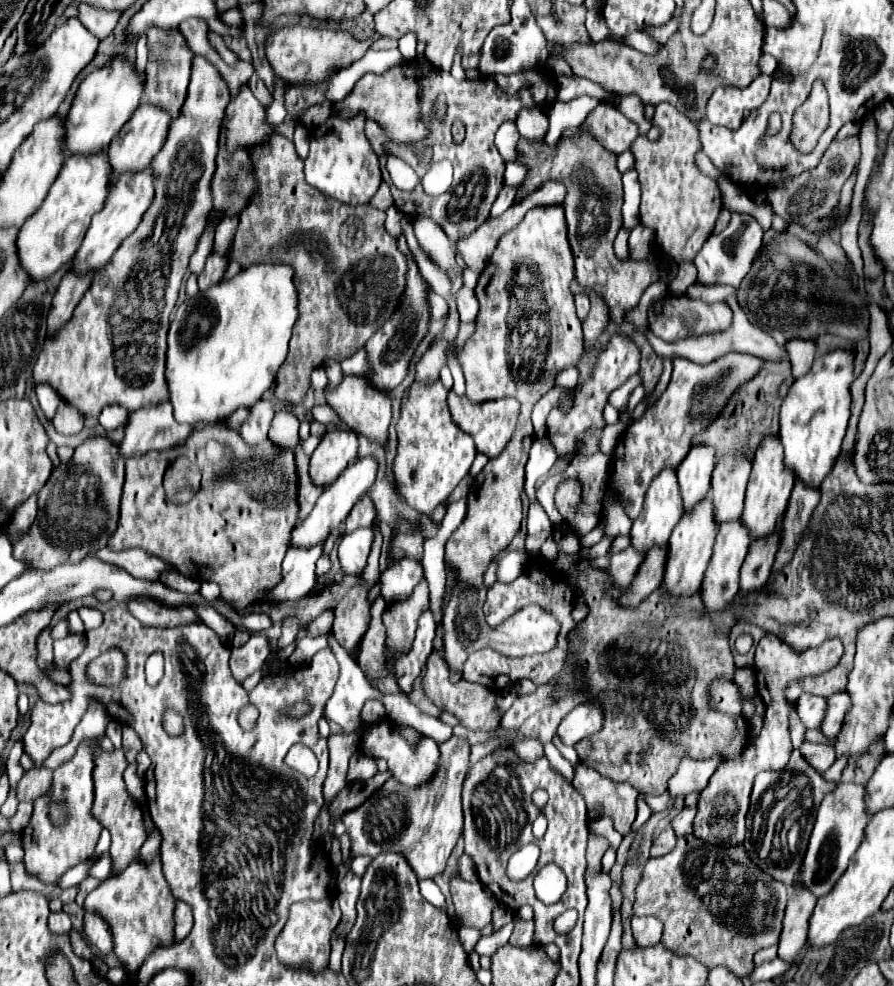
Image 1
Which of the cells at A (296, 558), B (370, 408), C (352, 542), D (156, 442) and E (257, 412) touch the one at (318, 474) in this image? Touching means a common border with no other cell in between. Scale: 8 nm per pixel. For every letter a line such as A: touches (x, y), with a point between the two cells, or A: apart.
A: apart
B: touches (351, 429)
C: apart
D: apart
E: apart

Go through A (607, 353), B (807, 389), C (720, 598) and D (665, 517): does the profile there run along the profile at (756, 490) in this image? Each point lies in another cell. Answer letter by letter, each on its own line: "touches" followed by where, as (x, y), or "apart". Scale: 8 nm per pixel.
A: apart
B: touches (784, 456)
C: touches (746, 529)
D: apart

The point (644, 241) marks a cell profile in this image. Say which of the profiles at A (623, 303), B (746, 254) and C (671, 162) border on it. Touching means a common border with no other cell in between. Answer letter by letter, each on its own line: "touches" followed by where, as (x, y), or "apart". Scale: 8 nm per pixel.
A: touches (637, 259)
B: apart
C: touches (651, 230)

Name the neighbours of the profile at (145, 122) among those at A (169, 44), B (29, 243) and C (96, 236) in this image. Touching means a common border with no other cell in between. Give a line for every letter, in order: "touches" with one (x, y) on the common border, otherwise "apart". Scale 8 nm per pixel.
A: touches (160, 107)
B: touches (111, 165)
C: touches (131, 171)

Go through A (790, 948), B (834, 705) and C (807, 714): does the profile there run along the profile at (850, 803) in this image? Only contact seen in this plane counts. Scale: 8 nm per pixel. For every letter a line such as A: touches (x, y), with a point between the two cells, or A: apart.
A: touches (806, 888)
B: apart
C: apart

